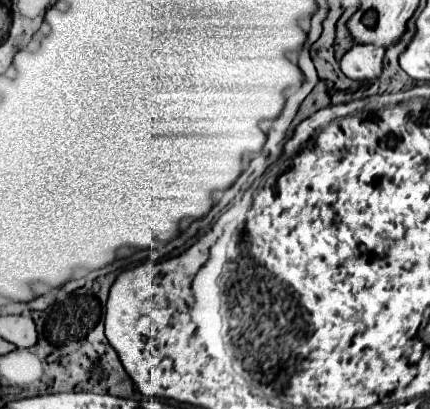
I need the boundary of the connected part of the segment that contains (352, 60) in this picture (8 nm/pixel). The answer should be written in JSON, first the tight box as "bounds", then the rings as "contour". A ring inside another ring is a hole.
{"bounds":[339,45,383,81],"contour":[[[353,45],[343,59],[339,61],[341,71],[355,81],[367,81],[377,79],[383,71],[383,47],[375,45]]]}

